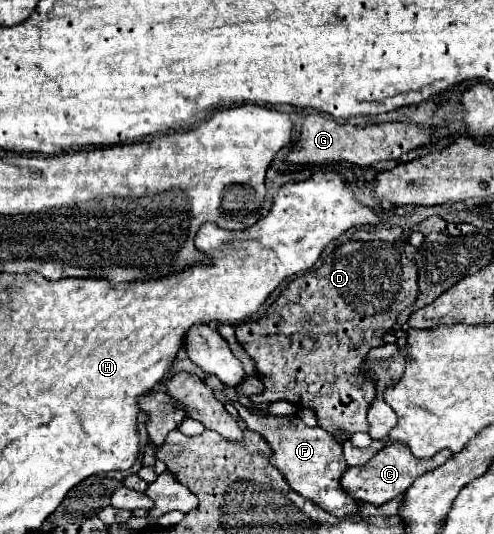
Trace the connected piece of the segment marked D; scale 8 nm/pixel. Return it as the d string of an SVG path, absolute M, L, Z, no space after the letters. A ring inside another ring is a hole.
M402 240L346 242L328 254L318 268L296 278L260 320L236 324L236 338L246 354L256 362L258 378L264 384L262 396L252 400L286 400L300 408L312 408L316 412L318 426L332 436L336 436L336 430L368 432L366 414L376 396L376 386L370 378L366 378L364 362L372 348L384 344L382 336L396 326L398 314L412 306L418 296L414 252L416 248Z

